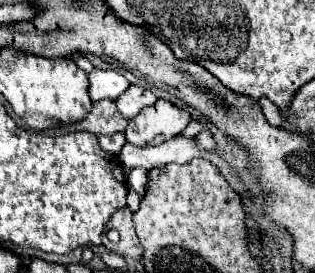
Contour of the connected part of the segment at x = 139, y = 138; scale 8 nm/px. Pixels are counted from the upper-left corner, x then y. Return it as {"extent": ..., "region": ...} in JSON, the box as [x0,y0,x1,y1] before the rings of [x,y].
{"extent":[125,100,191,146],"region":[[[157,100],[155,106],[147,106],[129,122],[125,138],[133,146],[159,146],[175,138],[189,122],[191,116],[185,110],[169,100]]]}

